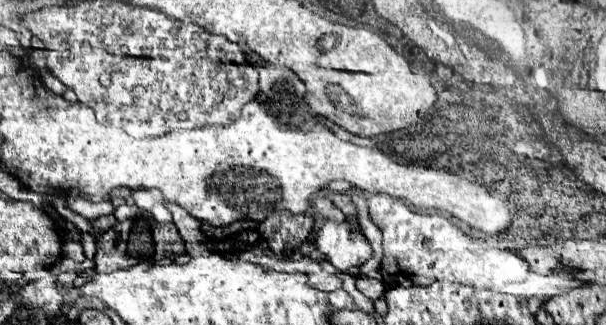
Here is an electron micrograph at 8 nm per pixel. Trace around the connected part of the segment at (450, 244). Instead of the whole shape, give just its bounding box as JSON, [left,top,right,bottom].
[367,195,581,297]

